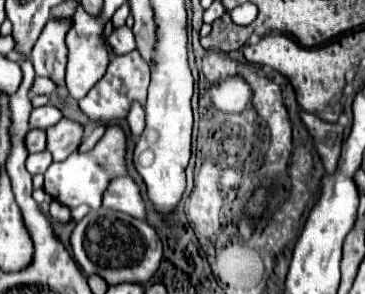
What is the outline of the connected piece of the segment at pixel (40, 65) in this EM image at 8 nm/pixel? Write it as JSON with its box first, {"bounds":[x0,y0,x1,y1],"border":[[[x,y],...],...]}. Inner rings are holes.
{"bounds":[31,19,73,90],"border":[[[49,19],[45,29],[41,31],[37,43],[31,51],[31,63],[39,77],[51,79],[61,90],[66,90],[65,71],[67,65],[67,45],[65,35],[71,29],[73,21],[65,19]]]}

